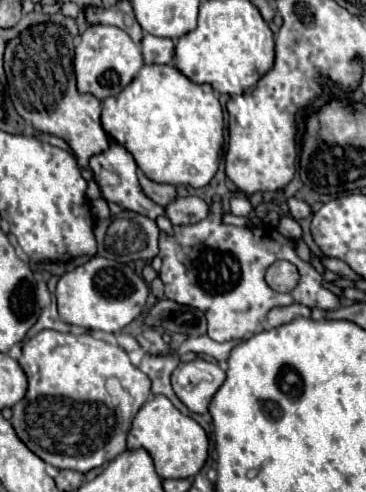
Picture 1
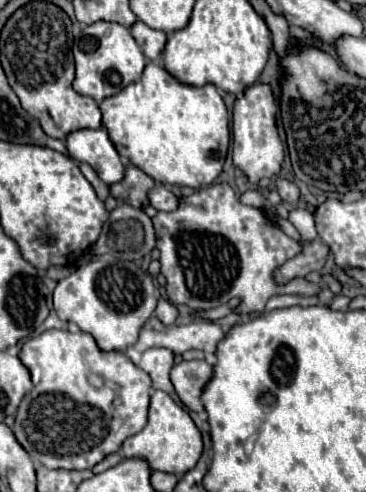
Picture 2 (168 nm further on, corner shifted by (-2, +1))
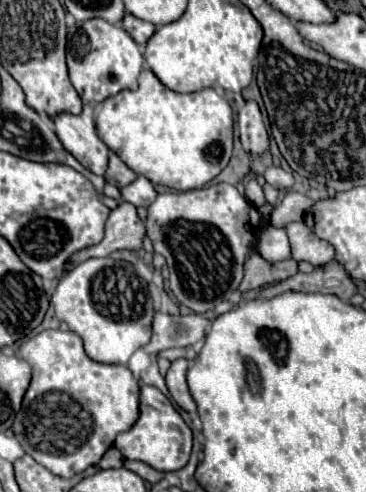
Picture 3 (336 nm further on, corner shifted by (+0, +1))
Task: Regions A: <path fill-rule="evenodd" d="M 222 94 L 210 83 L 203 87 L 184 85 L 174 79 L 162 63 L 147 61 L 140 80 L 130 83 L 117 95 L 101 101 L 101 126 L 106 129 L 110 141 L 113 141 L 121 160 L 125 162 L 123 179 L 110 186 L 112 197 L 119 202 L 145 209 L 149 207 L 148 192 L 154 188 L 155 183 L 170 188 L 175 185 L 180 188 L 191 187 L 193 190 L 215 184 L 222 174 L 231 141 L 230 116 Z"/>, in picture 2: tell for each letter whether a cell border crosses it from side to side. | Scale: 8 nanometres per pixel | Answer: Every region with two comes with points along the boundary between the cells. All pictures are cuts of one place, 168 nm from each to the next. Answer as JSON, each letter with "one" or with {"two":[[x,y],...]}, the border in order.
{"A":{"two":[[125,162],[131,162],[143,170],[155,182]]}}

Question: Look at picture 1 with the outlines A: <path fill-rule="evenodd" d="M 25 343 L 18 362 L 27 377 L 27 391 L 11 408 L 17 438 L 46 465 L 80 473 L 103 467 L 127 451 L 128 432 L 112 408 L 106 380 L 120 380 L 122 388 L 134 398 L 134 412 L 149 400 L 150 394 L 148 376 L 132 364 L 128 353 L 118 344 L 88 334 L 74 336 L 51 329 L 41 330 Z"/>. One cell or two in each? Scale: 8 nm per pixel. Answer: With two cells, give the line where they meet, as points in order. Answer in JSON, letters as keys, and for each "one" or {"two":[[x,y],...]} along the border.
{"A":"one"}

